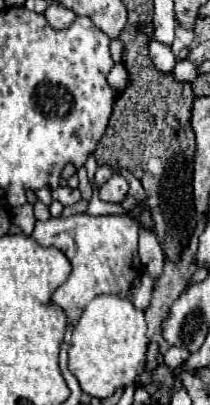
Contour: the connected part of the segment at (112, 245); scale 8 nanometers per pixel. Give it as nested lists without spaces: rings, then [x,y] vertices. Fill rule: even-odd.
[[[71,215],[71,217],[51,217],[47,221],[37,221],[31,237],[39,245],[53,245],[65,253],[73,271],[65,283],[61,283],[51,303],[63,309],[69,319],[67,329],[73,329],[85,311],[85,307],[97,295],[119,295],[129,297],[131,285],[141,275],[143,267],[137,257],[139,225],[129,215]]]

